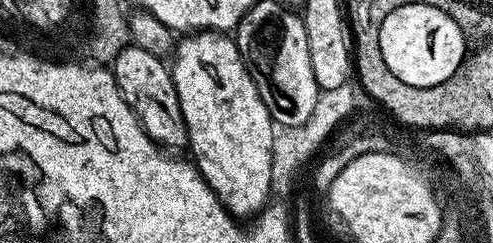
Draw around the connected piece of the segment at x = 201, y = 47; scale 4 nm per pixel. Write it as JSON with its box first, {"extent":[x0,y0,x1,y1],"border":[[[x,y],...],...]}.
{"extent":[170,30,275,218],"border":[[[202,30],[182,37],[175,46],[173,52],[174,62],[171,62],[170,71],[174,86],[176,88],[182,116],[186,124],[188,149],[191,150],[193,162],[197,170],[201,173],[204,180],[208,183],[210,189],[217,196],[217,200],[224,205],[235,218],[251,218],[268,205],[268,196],[272,193],[272,144],[273,135],[275,133],[275,125],[270,117],[270,112],[263,105],[263,100],[259,96],[254,80],[251,78],[248,70],[246,70],[245,63],[242,62],[242,56],[238,52],[236,41],[220,32],[211,32]]]}

